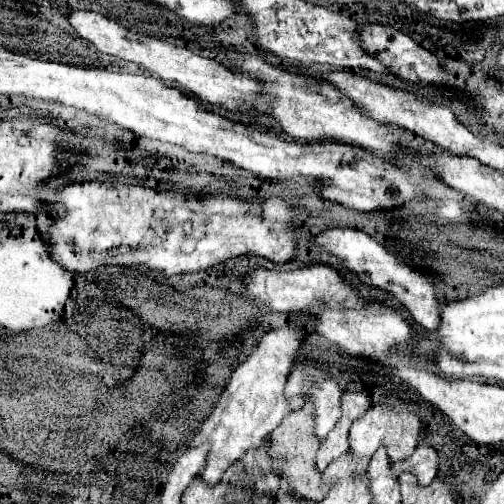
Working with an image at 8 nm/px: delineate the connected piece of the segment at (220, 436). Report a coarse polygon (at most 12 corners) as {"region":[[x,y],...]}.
{"region":[[303,327],[263,337],[191,439],[199,477],[227,467],[289,413],[283,397]]}

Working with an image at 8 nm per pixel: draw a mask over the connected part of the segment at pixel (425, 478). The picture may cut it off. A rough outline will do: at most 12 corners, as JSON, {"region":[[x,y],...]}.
{"region":[[419,445],[409,459],[409,471],[419,485],[437,475],[437,451]]}

